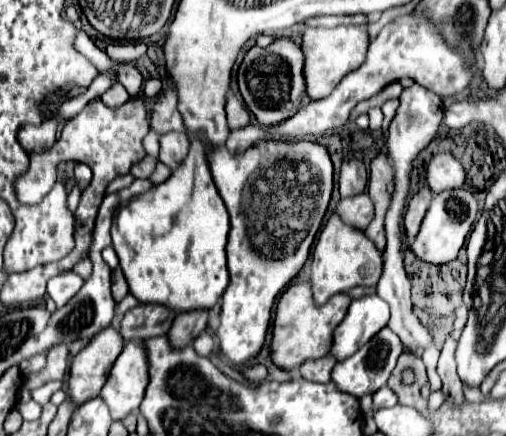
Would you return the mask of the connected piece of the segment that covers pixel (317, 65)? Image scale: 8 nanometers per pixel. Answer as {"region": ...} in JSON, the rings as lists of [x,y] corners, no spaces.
{"region":[[[306,27],[302,33],[302,53],[306,55],[306,63],[304,63],[304,79],[306,79],[306,95],[310,95],[312,101],[320,101],[324,97],[328,97],[334,87],[340,83],[340,79],[358,69],[364,59],[366,59],[366,51],[368,51],[368,33],[366,27]]]}

